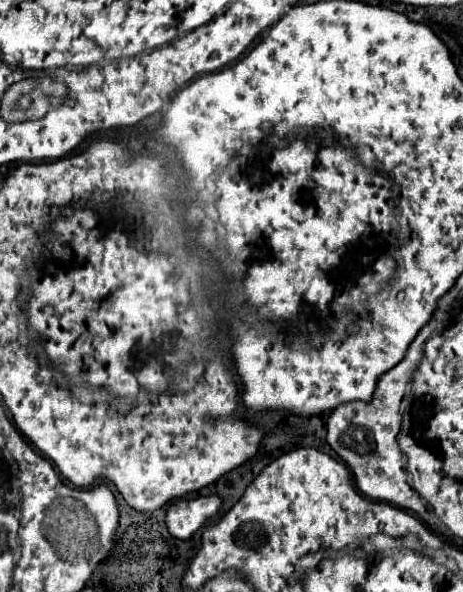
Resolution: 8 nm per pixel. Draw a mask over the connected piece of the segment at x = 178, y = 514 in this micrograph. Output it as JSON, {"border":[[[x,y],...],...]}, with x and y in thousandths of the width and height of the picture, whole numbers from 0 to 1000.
{"border":[[[469,836],[425,840],[425,843],[387,843],[365,853],[356,870],[356,887],[365,900],[382,910],[408,910],[434,887],[460,873],[477,856]]]}

